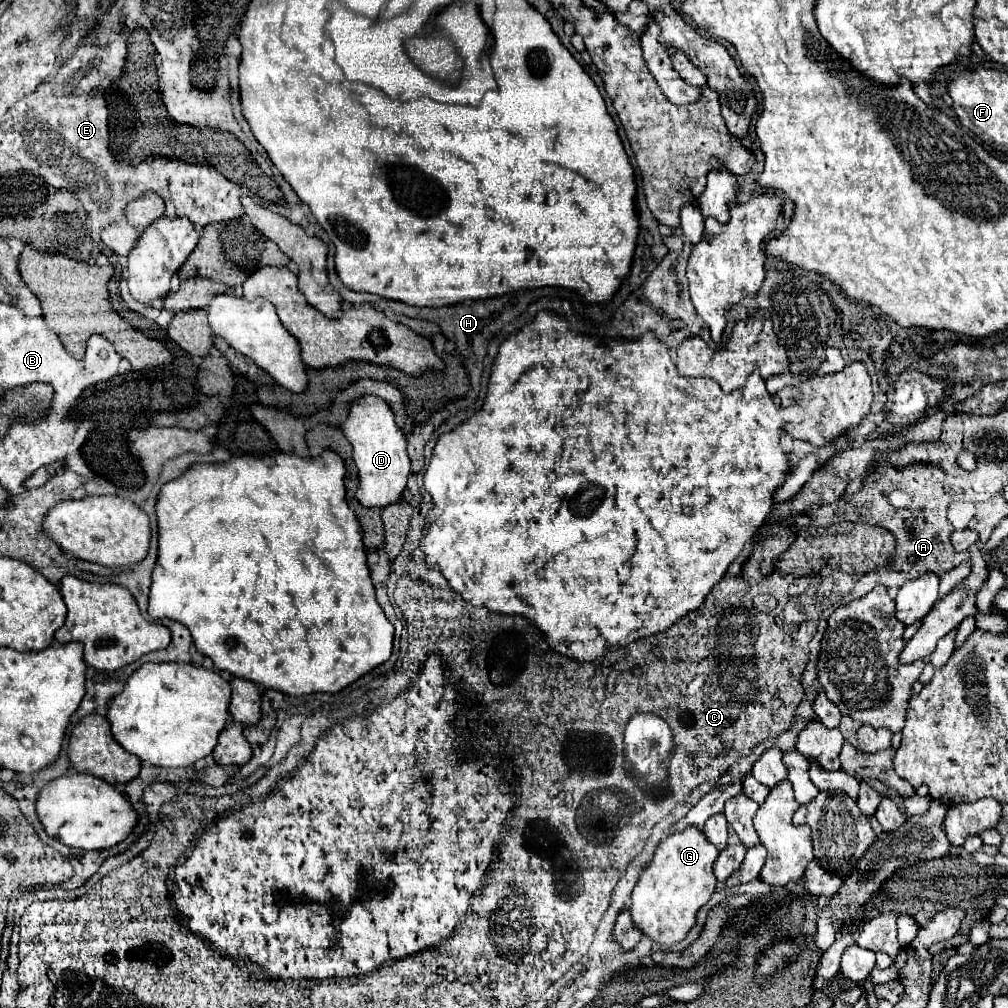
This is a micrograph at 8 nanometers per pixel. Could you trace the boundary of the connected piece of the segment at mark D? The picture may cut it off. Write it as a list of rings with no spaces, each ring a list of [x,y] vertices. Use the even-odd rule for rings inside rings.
[[[363,395],[349,403],[349,413],[341,423],[341,429],[347,441],[353,445],[353,461],[359,473],[359,489],[355,493],[357,501],[363,507],[383,507],[399,501],[407,485],[409,457],[405,451],[405,435],[395,423],[395,415],[391,413],[389,405],[375,395]]]

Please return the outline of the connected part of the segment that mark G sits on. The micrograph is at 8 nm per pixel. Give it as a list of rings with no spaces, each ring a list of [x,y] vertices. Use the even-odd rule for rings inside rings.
[[[691,825],[683,831],[671,833],[667,839],[659,841],[651,861],[643,867],[639,881],[631,897],[631,915],[635,925],[641,927],[657,943],[669,947],[681,941],[687,931],[695,925],[695,915],[703,907],[717,887],[713,875],[713,863],[719,849],[707,841],[703,829]]]

